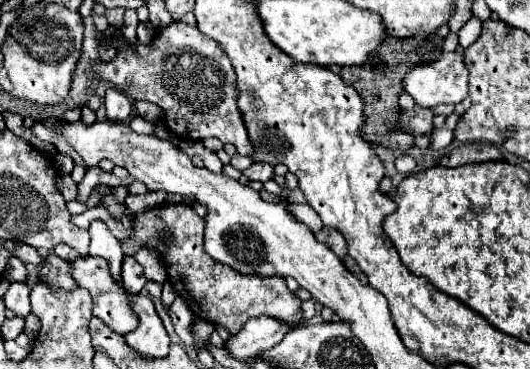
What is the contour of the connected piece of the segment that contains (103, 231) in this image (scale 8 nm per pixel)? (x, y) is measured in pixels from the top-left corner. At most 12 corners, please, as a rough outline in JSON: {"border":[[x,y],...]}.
{"border":[[92,221],[90,255],[104,257],[122,283],[124,253],[104,221]]}

